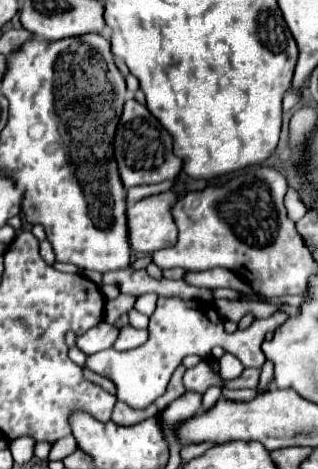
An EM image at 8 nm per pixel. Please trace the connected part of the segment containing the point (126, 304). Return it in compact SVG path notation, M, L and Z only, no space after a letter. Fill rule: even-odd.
M120 294L116 299L107 301L104 307L104 320L114 324L122 315L134 307L136 297Z

